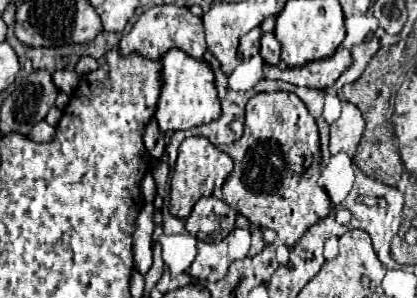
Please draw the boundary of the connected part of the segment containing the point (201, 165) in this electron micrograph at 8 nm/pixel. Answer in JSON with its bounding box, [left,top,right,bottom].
[169,138,233,220]

